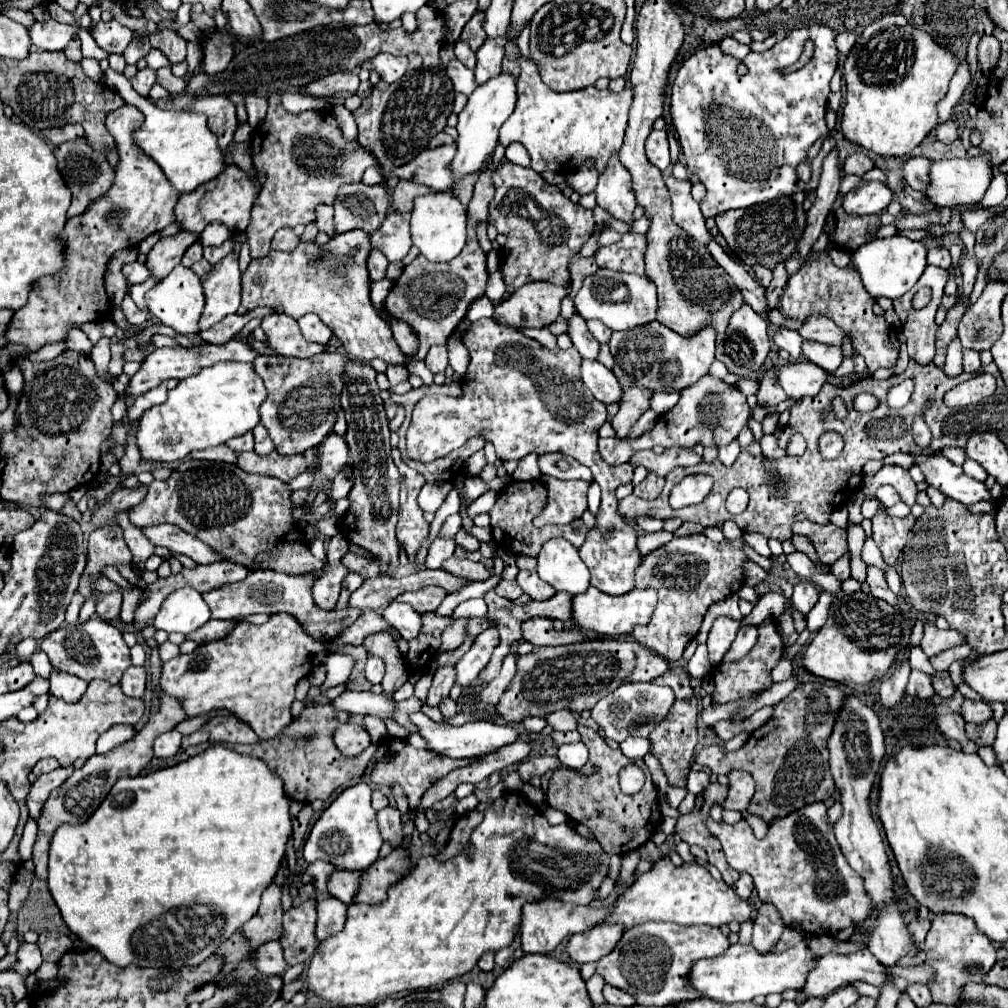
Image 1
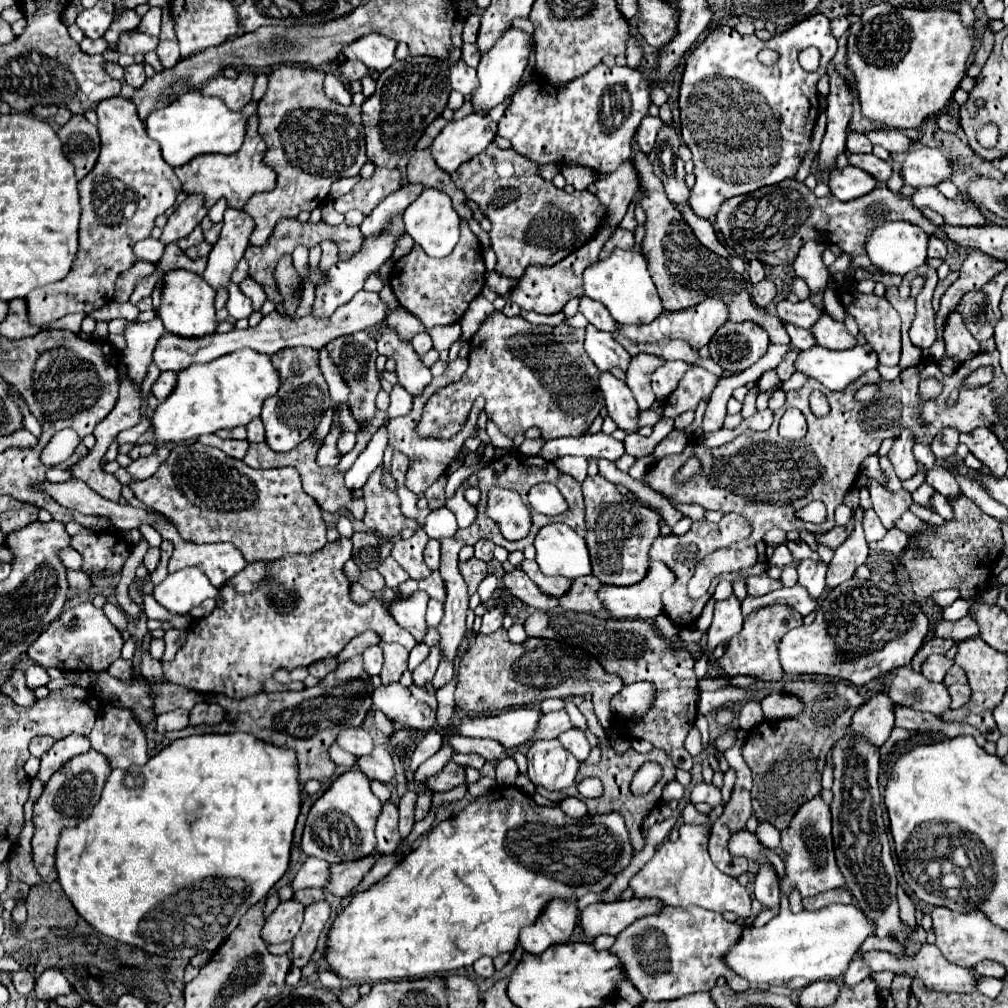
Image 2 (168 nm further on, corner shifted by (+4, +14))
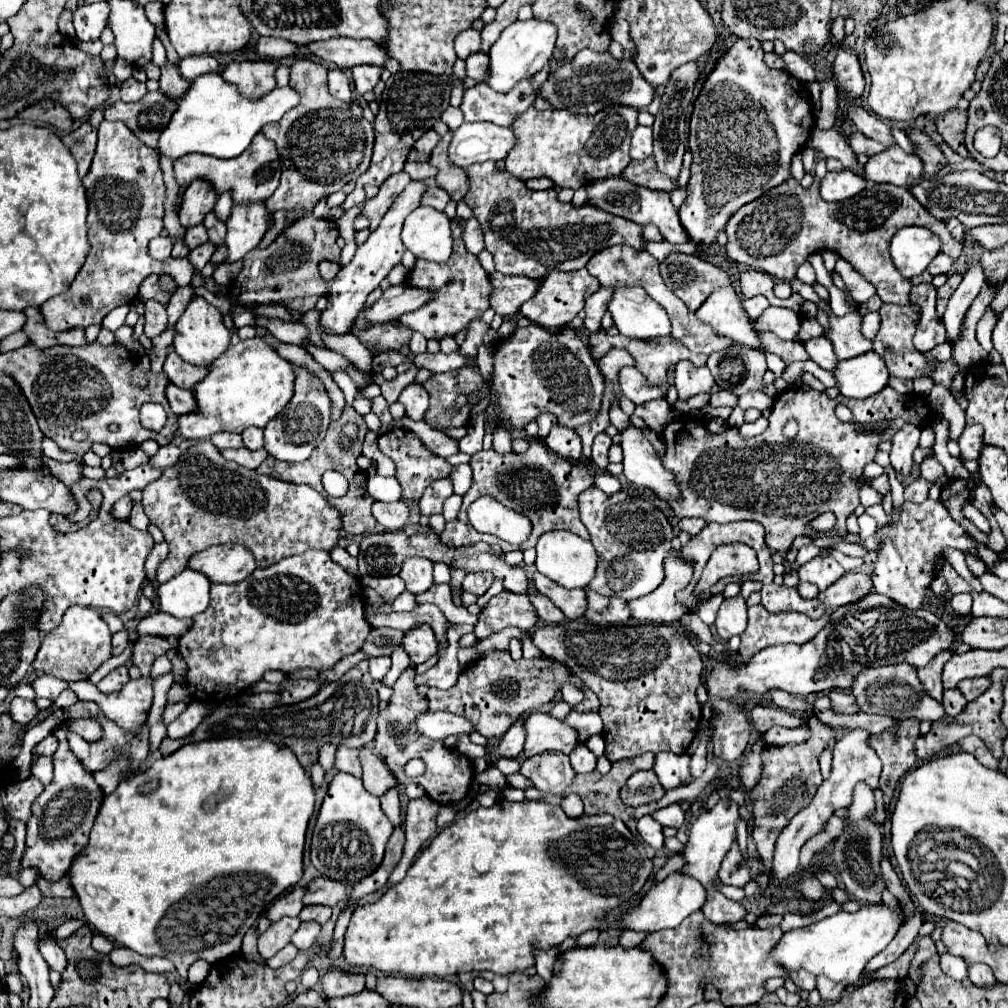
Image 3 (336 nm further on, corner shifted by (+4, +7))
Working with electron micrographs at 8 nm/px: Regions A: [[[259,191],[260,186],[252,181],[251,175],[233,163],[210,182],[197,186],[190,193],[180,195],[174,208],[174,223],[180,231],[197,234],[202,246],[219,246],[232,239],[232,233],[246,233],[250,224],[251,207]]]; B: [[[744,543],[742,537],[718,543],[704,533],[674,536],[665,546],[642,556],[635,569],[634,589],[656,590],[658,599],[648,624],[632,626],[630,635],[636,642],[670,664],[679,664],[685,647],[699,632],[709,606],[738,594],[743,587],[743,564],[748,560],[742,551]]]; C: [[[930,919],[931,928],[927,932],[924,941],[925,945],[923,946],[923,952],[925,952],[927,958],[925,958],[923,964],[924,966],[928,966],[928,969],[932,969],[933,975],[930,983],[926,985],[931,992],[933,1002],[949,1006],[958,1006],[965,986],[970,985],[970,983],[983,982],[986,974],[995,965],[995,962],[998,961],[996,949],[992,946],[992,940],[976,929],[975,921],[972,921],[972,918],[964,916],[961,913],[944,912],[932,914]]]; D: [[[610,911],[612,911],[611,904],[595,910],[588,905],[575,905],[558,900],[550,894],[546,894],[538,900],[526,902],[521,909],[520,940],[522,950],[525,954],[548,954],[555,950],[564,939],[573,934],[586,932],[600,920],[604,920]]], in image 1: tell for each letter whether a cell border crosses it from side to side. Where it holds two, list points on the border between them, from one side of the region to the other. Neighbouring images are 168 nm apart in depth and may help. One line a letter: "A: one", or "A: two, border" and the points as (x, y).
A: two, border (231, 233), (221, 222), (215, 220), (208, 224), (198, 235)
B: one
C: one
D: one

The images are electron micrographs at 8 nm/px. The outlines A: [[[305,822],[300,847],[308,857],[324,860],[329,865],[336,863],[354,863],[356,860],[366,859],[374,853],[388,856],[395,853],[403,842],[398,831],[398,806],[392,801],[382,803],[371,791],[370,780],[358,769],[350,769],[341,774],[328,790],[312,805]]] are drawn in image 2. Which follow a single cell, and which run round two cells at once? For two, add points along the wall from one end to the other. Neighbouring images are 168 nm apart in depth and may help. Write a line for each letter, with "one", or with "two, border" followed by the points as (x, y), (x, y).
A: two, border (384, 803), (375, 822), (375, 852)

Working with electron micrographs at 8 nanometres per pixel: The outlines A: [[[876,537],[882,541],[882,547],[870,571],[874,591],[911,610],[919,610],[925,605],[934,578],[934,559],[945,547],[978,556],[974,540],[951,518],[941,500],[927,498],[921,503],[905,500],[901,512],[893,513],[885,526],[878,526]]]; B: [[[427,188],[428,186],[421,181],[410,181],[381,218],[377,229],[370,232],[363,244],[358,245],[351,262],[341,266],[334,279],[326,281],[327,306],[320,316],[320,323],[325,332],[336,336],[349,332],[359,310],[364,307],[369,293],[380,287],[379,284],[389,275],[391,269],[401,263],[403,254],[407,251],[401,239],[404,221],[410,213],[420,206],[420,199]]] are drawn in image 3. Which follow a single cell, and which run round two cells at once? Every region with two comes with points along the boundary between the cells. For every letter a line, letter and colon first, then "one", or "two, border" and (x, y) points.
A: one
B: one

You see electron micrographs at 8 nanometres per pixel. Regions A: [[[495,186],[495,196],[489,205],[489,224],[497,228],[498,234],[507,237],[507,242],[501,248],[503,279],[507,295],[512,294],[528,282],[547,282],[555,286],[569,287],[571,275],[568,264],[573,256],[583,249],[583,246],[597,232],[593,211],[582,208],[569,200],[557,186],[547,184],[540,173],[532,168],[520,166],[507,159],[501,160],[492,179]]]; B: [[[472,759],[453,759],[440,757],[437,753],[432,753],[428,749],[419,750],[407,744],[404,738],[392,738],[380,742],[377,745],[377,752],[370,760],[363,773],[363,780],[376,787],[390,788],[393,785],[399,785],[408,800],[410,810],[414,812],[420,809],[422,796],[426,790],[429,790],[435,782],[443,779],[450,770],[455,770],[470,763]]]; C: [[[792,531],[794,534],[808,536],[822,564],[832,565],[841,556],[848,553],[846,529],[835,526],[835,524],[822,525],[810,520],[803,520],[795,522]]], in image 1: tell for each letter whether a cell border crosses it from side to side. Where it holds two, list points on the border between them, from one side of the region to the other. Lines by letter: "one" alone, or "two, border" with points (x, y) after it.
A: one
B: one
C: one

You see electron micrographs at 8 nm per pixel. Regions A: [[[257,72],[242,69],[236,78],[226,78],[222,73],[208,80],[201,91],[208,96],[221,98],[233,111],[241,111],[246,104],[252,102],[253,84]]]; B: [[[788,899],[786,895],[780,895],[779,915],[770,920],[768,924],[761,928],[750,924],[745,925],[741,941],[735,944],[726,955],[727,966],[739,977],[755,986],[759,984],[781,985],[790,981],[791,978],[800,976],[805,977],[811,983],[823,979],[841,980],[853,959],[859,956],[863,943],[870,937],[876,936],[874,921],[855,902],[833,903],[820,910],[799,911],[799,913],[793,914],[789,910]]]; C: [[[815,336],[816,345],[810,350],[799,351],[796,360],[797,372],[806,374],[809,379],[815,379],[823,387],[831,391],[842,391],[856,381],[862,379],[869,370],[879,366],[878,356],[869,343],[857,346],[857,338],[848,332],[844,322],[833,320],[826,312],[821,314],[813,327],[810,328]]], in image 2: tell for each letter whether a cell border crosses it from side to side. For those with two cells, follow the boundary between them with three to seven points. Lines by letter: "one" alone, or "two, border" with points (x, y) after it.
A: one
B: one
C: two, border (816, 345), (822, 345), (832, 350), (842, 350), (856, 346)

